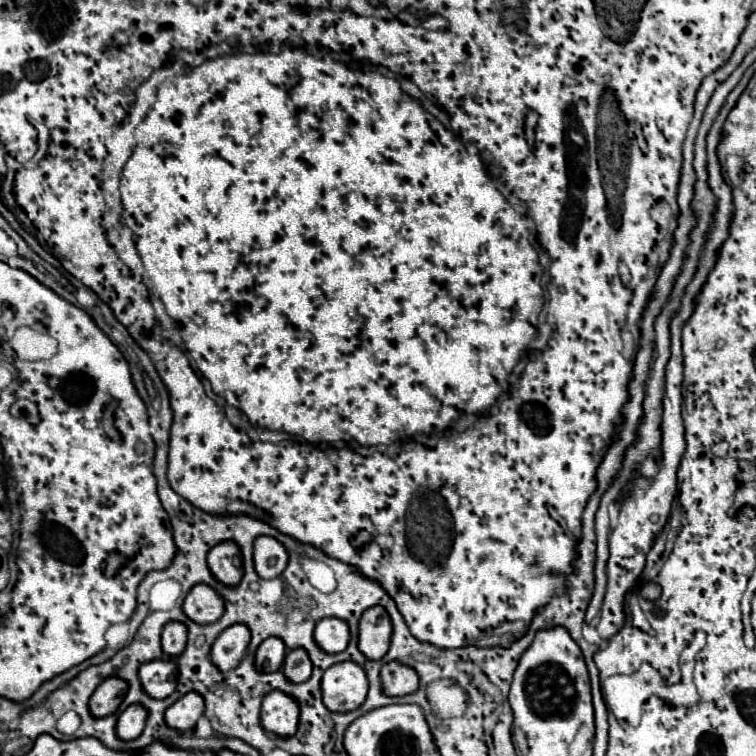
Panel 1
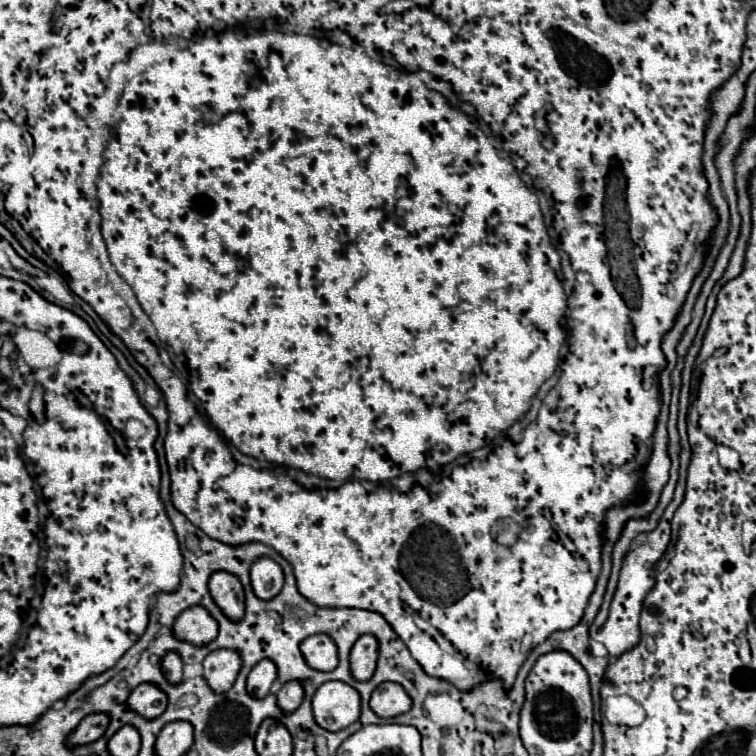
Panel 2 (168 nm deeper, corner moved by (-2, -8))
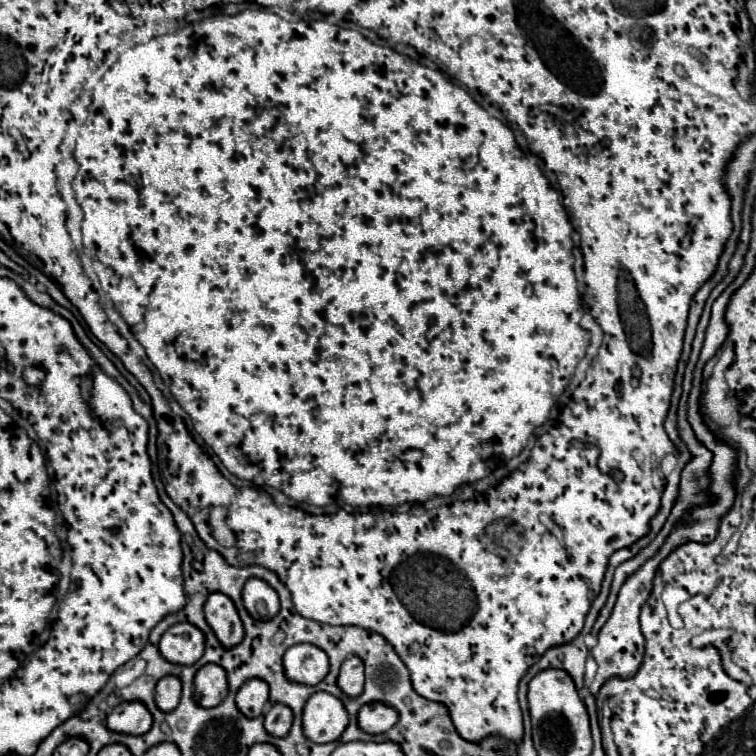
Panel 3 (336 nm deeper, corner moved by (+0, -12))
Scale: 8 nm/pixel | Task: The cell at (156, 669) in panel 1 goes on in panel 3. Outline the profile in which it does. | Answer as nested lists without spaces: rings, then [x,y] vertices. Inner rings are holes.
[[[129,702],[119,704],[113,708],[113,712],[107,716],[107,728],[121,734],[141,736],[151,728],[153,718],[149,716],[149,710],[141,702]]]

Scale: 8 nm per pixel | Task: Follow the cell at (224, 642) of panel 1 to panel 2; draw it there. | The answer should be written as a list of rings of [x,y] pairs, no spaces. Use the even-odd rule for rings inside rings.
[[[229,648],[215,650],[203,660],[203,668],[205,668],[203,676],[211,690],[219,694],[227,692],[241,670],[241,654]]]

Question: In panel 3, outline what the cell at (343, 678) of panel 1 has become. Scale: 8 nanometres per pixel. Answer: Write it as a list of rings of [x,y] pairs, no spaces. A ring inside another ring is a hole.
[[[315,692],[303,708],[303,734],[315,744],[335,742],[349,724],[349,716],[339,698]]]

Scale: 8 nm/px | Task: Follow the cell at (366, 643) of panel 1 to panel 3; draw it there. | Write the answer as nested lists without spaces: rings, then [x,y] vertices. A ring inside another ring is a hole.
[[[351,656],[343,662],[339,678],[337,678],[337,686],[341,688],[343,694],[347,694],[349,698],[357,698],[363,692],[363,664],[357,656]]]

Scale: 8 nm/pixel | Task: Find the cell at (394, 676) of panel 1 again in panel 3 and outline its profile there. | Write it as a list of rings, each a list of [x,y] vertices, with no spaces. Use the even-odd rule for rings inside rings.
[[[365,704],[357,716],[359,728],[367,734],[383,734],[397,722],[397,712],[385,704]]]

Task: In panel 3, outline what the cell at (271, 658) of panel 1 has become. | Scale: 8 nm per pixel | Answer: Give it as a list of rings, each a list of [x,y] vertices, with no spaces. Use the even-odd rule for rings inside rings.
[[[247,680],[237,692],[235,704],[247,718],[257,718],[263,712],[265,702],[269,700],[269,686],[263,680]]]

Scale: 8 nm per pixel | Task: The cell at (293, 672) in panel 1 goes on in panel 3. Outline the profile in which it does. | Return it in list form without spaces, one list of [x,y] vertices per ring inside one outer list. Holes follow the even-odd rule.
[[[273,704],[273,708],[265,714],[265,730],[277,738],[283,738],[289,732],[291,722],[293,714],[285,704]]]

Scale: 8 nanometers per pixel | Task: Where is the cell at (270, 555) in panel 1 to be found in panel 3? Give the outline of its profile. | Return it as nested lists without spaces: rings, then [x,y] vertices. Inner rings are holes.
[[[251,578],[243,586],[243,604],[255,620],[271,620],[279,612],[277,592],[263,580]]]

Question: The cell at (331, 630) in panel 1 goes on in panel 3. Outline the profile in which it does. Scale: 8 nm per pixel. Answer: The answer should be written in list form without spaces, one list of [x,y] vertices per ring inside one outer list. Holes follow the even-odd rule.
[[[295,644],[283,656],[283,670],[287,680],[315,686],[329,672],[329,658],[319,648],[313,648],[313,644]]]

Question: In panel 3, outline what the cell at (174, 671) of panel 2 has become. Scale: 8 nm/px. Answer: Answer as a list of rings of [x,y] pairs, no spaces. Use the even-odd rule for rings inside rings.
[[[165,676],[157,682],[155,688],[155,702],[159,706],[159,710],[163,712],[171,712],[177,708],[181,698],[181,682],[175,676]]]

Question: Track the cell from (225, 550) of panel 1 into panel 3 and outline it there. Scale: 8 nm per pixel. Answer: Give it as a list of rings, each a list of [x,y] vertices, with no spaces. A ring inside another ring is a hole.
[[[215,592],[205,602],[205,620],[213,628],[223,648],[233,648],[243,640],[243,624],[229,596]]]

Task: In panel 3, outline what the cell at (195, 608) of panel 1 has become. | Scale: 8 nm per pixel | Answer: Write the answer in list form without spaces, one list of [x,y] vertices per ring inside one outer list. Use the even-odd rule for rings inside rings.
[[[175,624],[169,628],[159,642],[161,656],[171,664],[183,664],[191,666],[203,656],[205,638],[199,628],[193,628],[193,624]]]

